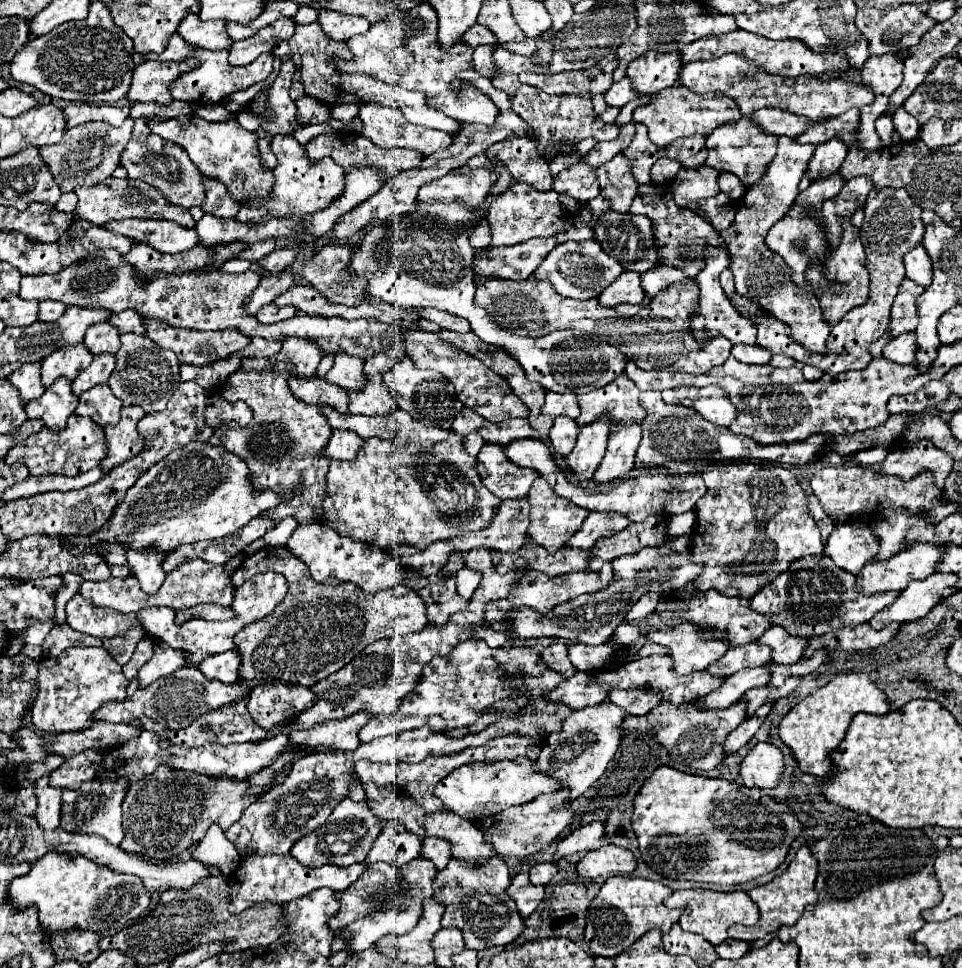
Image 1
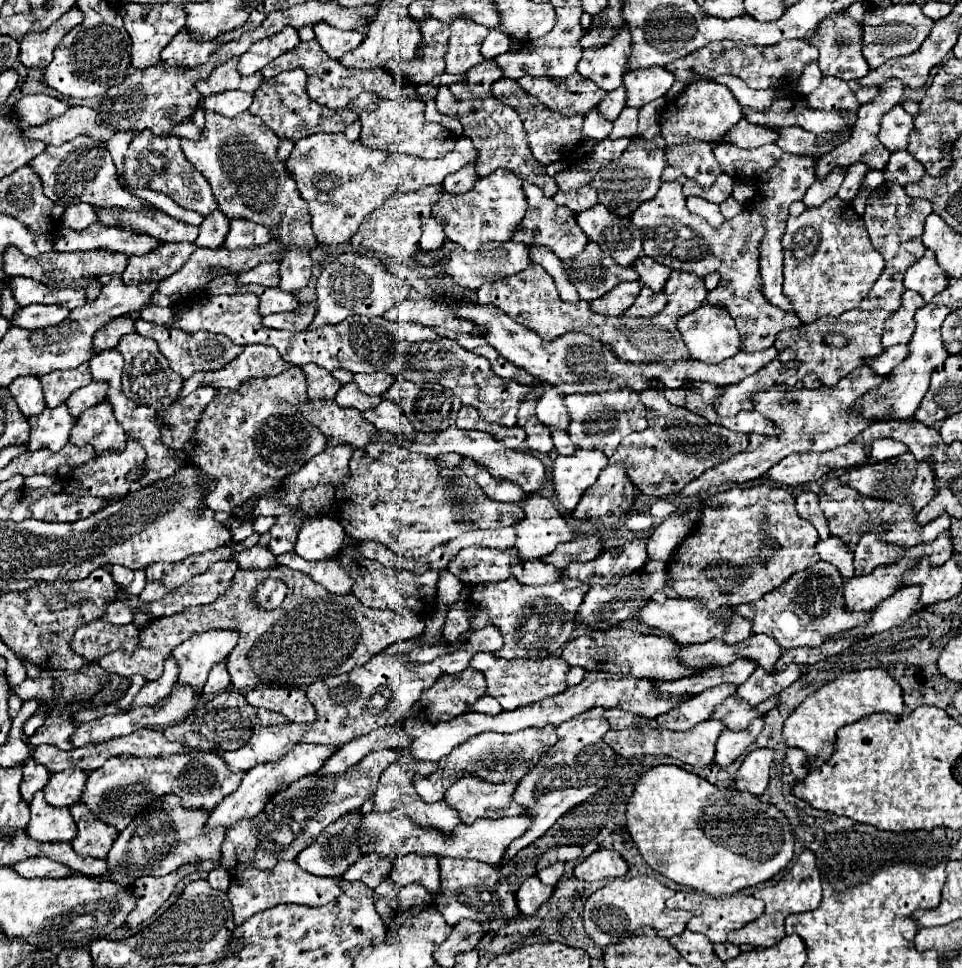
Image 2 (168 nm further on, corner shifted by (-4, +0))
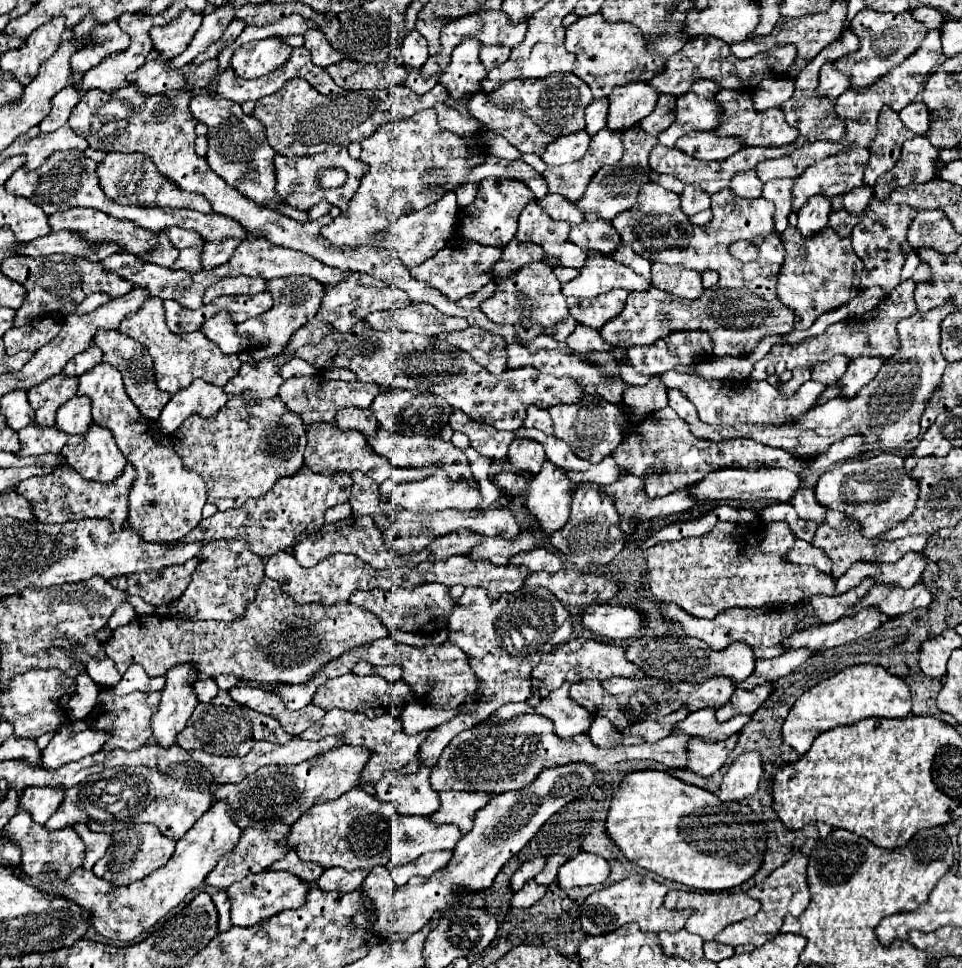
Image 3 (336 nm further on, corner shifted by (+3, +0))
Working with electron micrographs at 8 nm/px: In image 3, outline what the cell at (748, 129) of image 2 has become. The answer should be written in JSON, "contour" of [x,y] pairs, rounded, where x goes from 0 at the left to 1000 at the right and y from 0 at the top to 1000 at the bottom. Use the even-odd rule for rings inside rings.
{"contour":[[[725,135],[712,139],[712,144],[706,144],[704,154],[720,160],[722,164],[731,166],[745,166],[756,164],[758,160],[772,154],[774,148],[770,144],[762,142],[749,142],[743,135]]]}

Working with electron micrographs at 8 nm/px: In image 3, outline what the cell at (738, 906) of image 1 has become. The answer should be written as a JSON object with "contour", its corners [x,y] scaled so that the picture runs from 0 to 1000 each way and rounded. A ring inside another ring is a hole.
{"contour":[[[722,920],[722,939],[716,945],[712,960],[741,972],[754,958],[783,947],[789,941],[789,931],[777,923],[727,923]]]}

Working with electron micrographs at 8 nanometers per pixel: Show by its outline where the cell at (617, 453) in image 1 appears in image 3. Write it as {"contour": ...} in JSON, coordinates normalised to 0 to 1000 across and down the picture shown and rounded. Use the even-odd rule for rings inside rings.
{"contour":[[[604,501],[596,511],[591,538],[587,540],[587,544],[573,553],[573,563],[585,571],[587,580],[594,580],[604,590],[612,588],[612,582],[629,584],[637,580],[650,563],[639,515],[635,511],[627,511],[621,501]]]}

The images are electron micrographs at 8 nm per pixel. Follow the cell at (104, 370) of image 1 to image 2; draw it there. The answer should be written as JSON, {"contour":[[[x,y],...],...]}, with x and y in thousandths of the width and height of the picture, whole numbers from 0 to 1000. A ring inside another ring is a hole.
{"contour":[[[96,394],[94,398],[89,400],[83,400],[83,404],[79,404],[79,408],[75,406],[69,414],[69,420],[71,420],[71,427],[75,427],[75,431],[81,433],[81,429],[94,420],[98,420],[100,416],[108,414],[110,412],[110,396],[108,394]]]}

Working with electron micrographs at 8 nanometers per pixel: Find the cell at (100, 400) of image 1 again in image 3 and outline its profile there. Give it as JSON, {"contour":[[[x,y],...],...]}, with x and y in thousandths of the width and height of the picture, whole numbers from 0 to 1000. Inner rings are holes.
{"contour":[[[99,435],[86,449],[72,449],[63,470],[88,495],[99,495],[105,499],[113,499],[126,491],[132,478],[130,470],[126,470],[120,462],[115,445]]]}

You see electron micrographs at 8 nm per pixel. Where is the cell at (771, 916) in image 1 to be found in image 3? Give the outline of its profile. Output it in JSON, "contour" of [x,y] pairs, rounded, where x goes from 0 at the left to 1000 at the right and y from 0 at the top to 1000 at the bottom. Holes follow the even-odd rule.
{"contour":[[[828,879],[816,894],[808,896],[795,910],[791,910],[785,916],[781,916],[777,920],[777,925],[783,927],[783,929],[789,929],[791,939],[787,941],[785,947],[768,951],[766,956],[760,956],[754,962],[749,962],[749,966],[745,966],[743,972],[752,974],[752,976],[760,976],[760,978],[766,978],[766,976],[791,978],[791,976],[799,974],[810,964],[816,945],[824,945],[824,947],[833,945],[839,939],[841,931],[843,931],[841,912],[839,912],[839,892],[841,892],[839,885],[833,879]]]}

